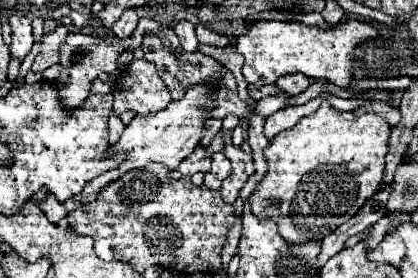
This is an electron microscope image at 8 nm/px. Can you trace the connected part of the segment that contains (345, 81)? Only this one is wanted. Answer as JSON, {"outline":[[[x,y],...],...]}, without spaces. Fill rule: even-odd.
{"outline":[[[347,19],[331,29],[307,27],[303,23],[283,23],[283,21],[257,21],[245,35],[237,37],[237,51],[245,57],[243,75],[247,83],[255,87],[271,85],[281,75],[287,73],[303,73],[313,79],[331,81],[343,89],[353,81],[353,63],[355,63],[355,47],[359,47],[367,39],[377,39],[379,33],[375,27],[363,21]]]}

